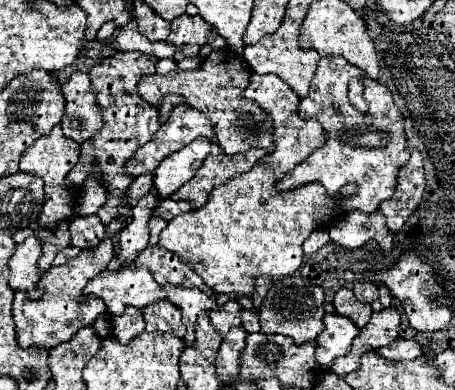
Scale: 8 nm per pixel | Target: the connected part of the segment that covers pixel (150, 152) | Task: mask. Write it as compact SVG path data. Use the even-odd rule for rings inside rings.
M180 104L180 106L176 106L176 108L172 110L170 118L160 126L160 130L152 136L152 140L150 140L148 144L140 146L140 148L136 150L136 154L132 156L132 160L128 160L126 172L132 174L132 176L140 176L140 174L146 174L146 172L154 172L154 168L156 168L166 156L170 156L172 152L178 152L180 148L184 148L186 144L190 144L192 140L196 140L196 138L200 138L200 136L206 136L206 138L210 138L212 142L216 142L214 128L212 128L210 120L208 120L202 112L198 112L196 108L192 108L192 106L188 106L188 104Z

